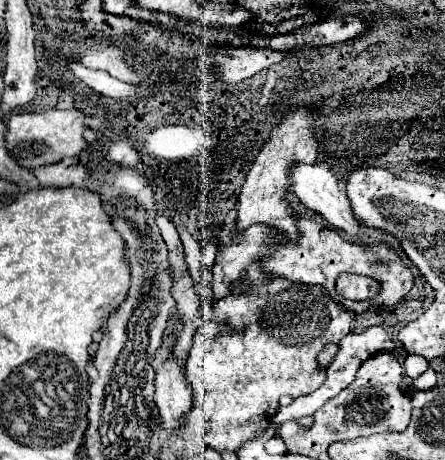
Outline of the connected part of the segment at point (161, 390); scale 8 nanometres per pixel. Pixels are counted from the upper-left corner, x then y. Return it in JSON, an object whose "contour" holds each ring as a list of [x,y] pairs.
{"contour":[[[169,356],[155,374],[155,404],[163,420],[163,434],[177,428],[177,422],[191,408],[191,386],[183,372],[183,362]]]}

